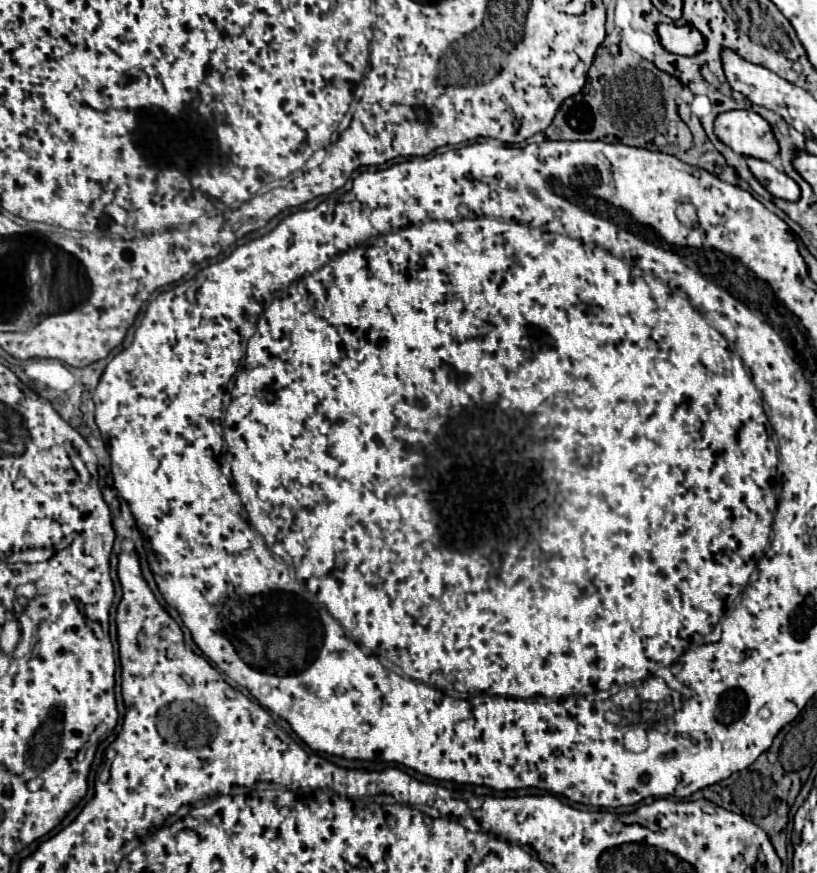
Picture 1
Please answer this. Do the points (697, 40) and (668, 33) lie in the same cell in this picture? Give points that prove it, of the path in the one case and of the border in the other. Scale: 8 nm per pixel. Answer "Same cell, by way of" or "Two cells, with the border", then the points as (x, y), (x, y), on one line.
Same cell, by way of (678, 45)

